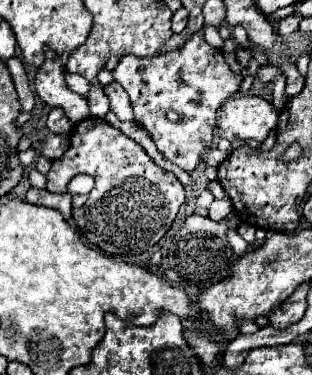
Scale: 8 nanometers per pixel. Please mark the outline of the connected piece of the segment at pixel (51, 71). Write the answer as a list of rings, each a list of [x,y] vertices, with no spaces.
[[[46,49],[46,61],[36,77],[36,93],[48,107],[62,109],[72,125],[76,125],[76,121],[84,121],[84,117],[90,117],[86,97],[68,89],[62,61],[50,49]]]

